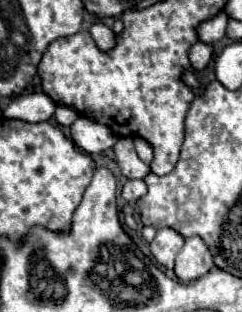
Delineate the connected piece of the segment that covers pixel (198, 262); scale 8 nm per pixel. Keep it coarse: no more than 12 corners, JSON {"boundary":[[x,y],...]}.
{"boundary":[[201,237],[185,239],[175,275],[189,283],[215,265]]}

